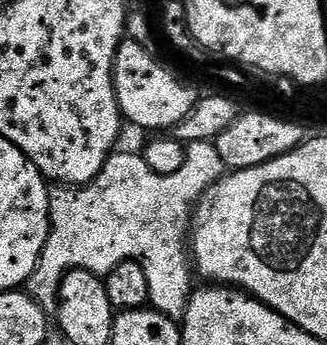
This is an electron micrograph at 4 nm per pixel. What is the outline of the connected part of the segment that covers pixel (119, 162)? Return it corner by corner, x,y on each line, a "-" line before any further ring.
194,142
187,145
187,149
186,162
182,162
182,170
178,170
178,174
154,174
154,170
146,166
143,155
136,153
135,156
132,152
117,151
108,157
104,169
90,183
77,188
56,186
49,191
48,218
51,231
38,266
34,274
30,274
26,285
28,295
34,298
34,302
38,302
38,306
52,310
59,305
62,282
66,274
75,268
84,268
87,272
103,278
110,274
110,270
114,270
114,266
127,260
136,260
142,270
146,270
146,282
150,282
151,307
166,314
171,320
183,321
194,291
194,268
190,263
190,229
194,224
192,212
194,216
197,205
226,175
215,143

